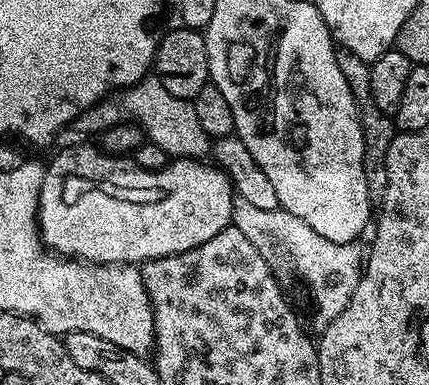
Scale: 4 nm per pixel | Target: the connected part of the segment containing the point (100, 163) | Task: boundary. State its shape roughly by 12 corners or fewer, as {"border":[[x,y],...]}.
{"border":[[99,145],[44,167],[47,249],[105,266],[231,223],[216,164],[147,170]]}

